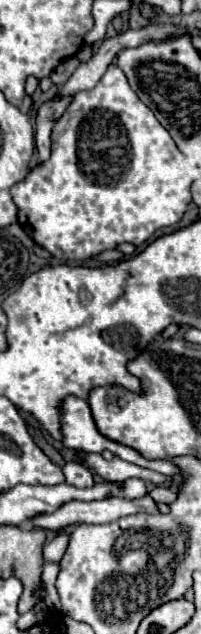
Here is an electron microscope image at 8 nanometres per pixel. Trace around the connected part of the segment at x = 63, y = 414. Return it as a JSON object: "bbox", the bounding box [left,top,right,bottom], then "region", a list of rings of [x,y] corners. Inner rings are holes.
{"bbox":[60,395,182,479],"region":[[[68,395],[62,405],[60,405],[60,431],[62,431],[62,445],[68,447],[68,449],[74,449],[74,451],[86,451],[86,453],[102,453],[104,449],[116,453],[118,457],[122,457],[124,461],[132,461],[136,465],[144,465],[148,469],[156,469],[158,473],[164,473],[166,477],[176,477],[180,479],[182,477],[182,469],[178,465],[174,465],[172,461],[148,461],[144,457],[140,457],[140,453],[136,453],[134,449],[126,447],[126,445],[120,445],[116,441],[110,441],[106,439],[104,435],[100,435],[100,431],[96,429],[96,423],[92,419],[92,413],[88,409],[88,403],[80,397],[74,397],[74,395]]]}

